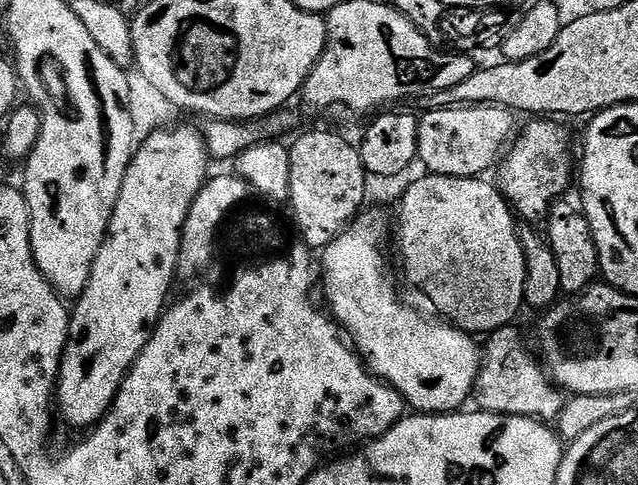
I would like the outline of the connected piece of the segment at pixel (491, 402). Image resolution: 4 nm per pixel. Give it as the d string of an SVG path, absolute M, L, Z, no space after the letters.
M509 324L486 334L473 401L479 404L476 406L482 412L510 417L535 418L538 413L559 413L565 400L564 394L552 385L536 354L529 348L528 342L527 345L523 342L522 335L515 328L514 324Z

